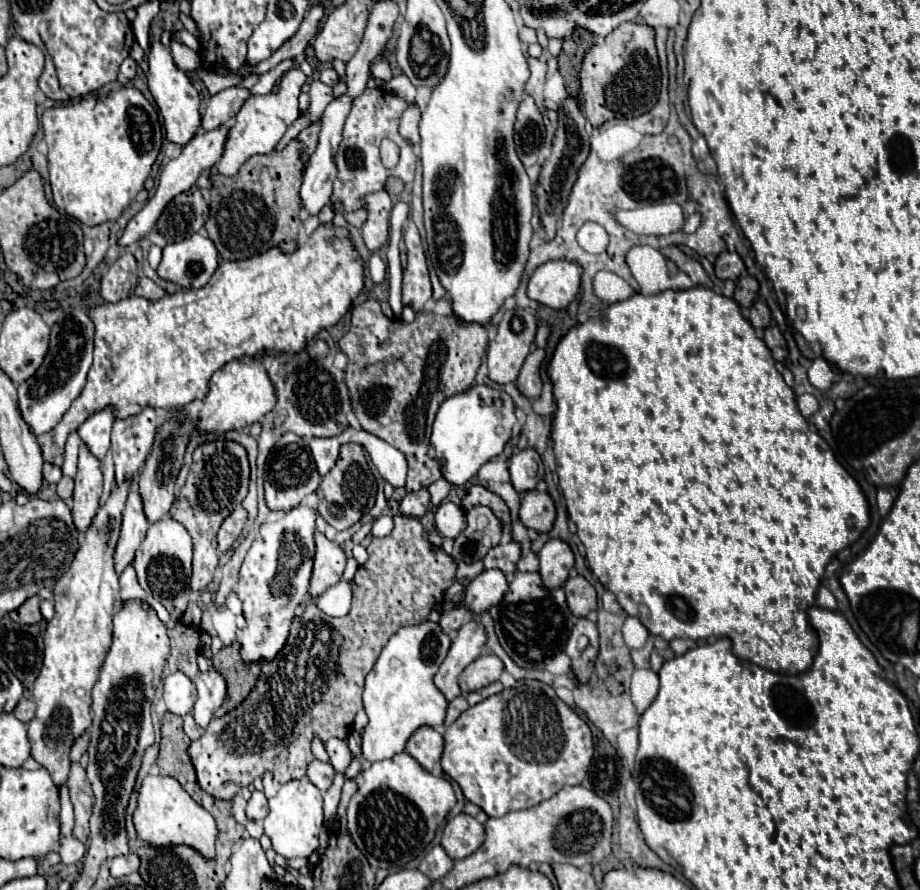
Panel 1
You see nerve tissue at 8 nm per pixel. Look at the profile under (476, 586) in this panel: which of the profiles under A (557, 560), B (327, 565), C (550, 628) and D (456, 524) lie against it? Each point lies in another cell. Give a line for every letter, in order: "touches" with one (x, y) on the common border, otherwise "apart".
A: apart
B: apart
C: touches (504, 595)
D: apart

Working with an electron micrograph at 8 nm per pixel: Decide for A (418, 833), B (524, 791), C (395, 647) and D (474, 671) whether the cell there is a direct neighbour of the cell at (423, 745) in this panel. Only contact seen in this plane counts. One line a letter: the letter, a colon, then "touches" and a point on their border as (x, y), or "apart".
A: touches (417, 762)
B: touches (443, 747)
C: touches (416, 730)
D: apart

